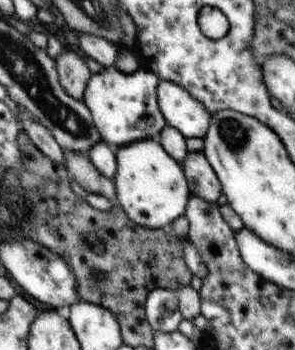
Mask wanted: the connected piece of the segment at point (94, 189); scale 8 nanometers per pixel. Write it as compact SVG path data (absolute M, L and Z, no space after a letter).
M62 148L67 171L74 176L84 190L88 193L100 194L100 196L106 196L118 204L115 191L115 182L113 179L102 176L98 169L92 164L92 161L85 156L82 156L79 152Z

